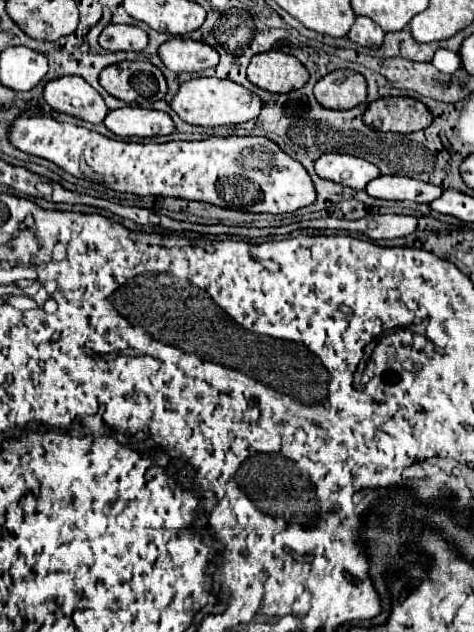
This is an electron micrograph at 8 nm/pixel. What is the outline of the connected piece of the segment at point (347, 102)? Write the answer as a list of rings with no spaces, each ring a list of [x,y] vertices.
[[[339,69],[315,83],[315,97],[325,109],[345,111],[365,103],[367,81],[361,73],[351,69]]]

